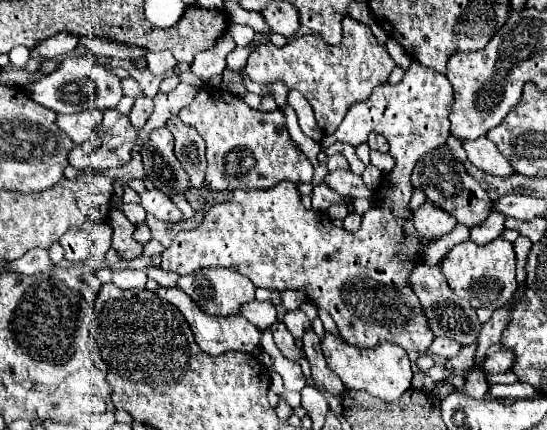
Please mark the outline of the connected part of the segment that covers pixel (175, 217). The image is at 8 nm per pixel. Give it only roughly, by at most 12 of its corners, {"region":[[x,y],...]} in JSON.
{"region":[[155,188],[145,190],[141,206],[165,222],[179,222],[181,210]]}

